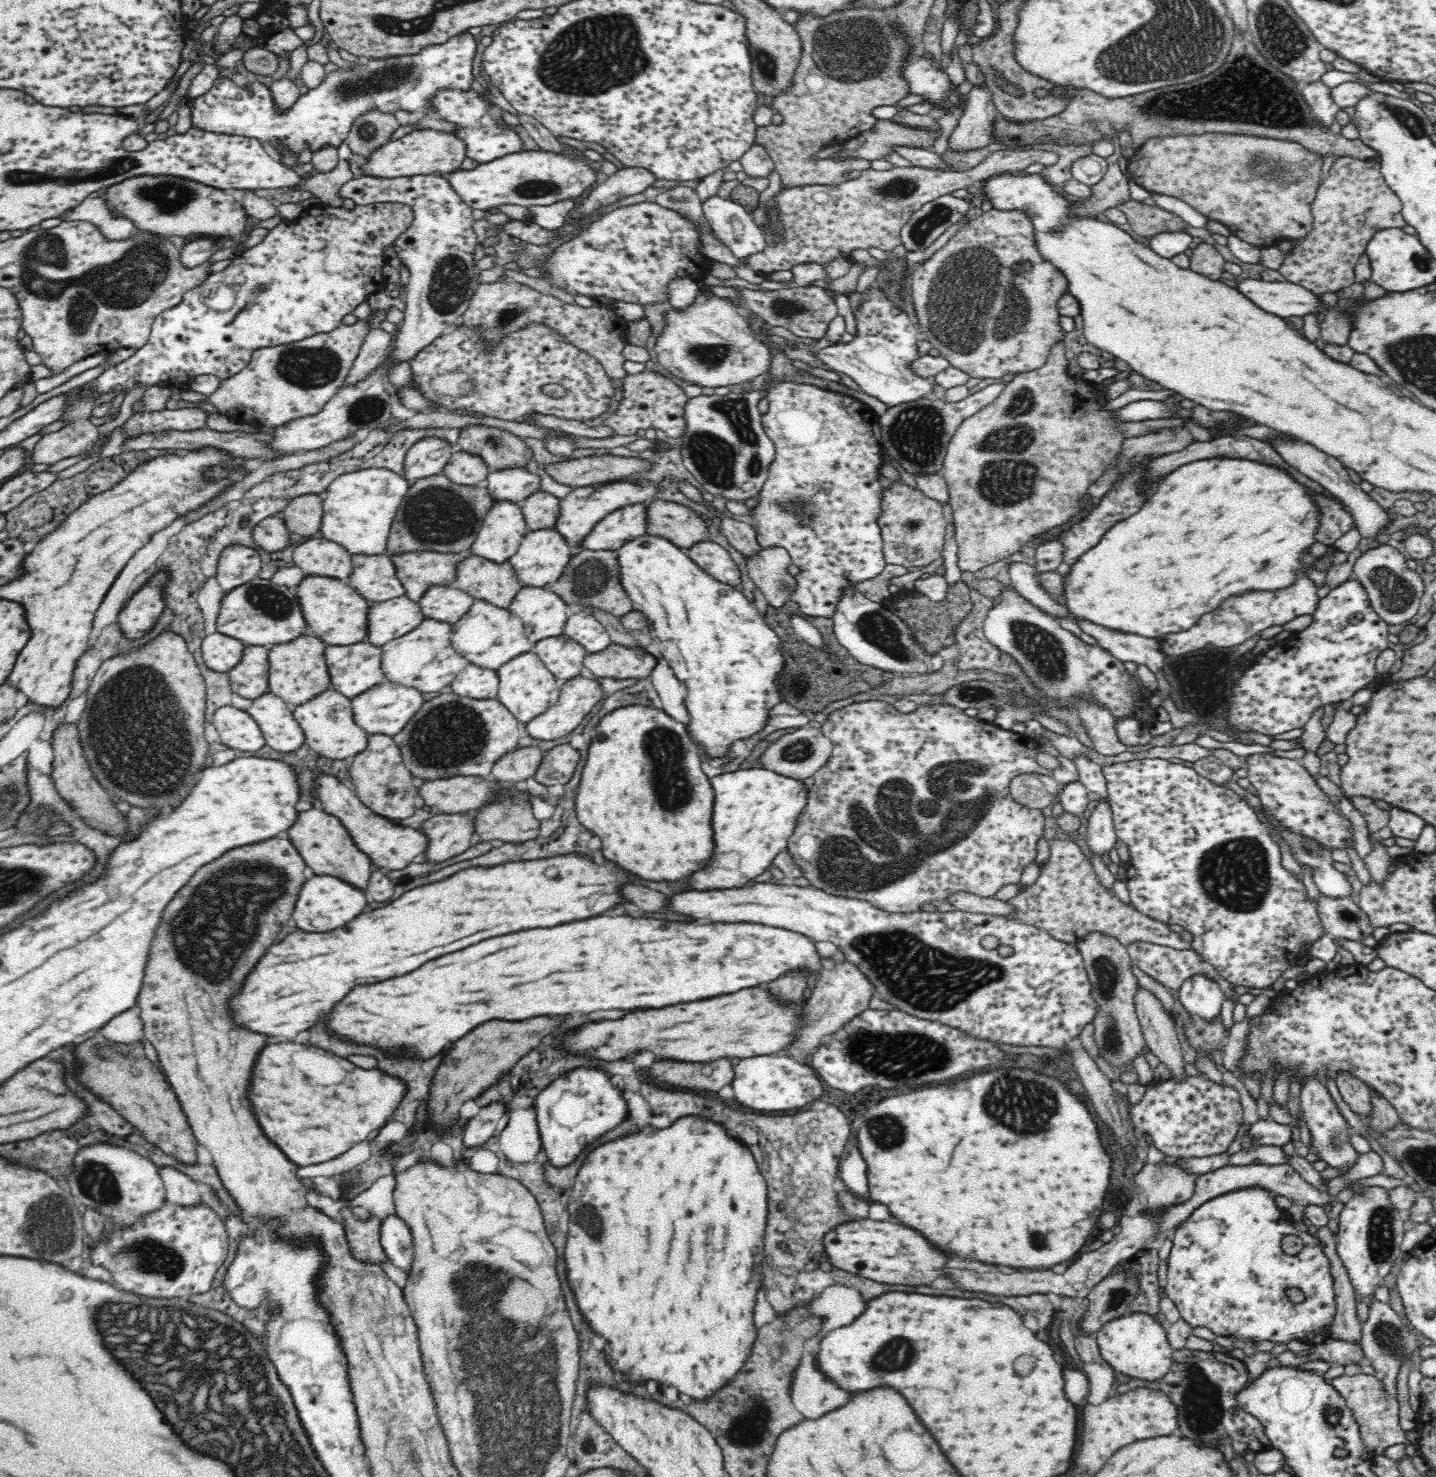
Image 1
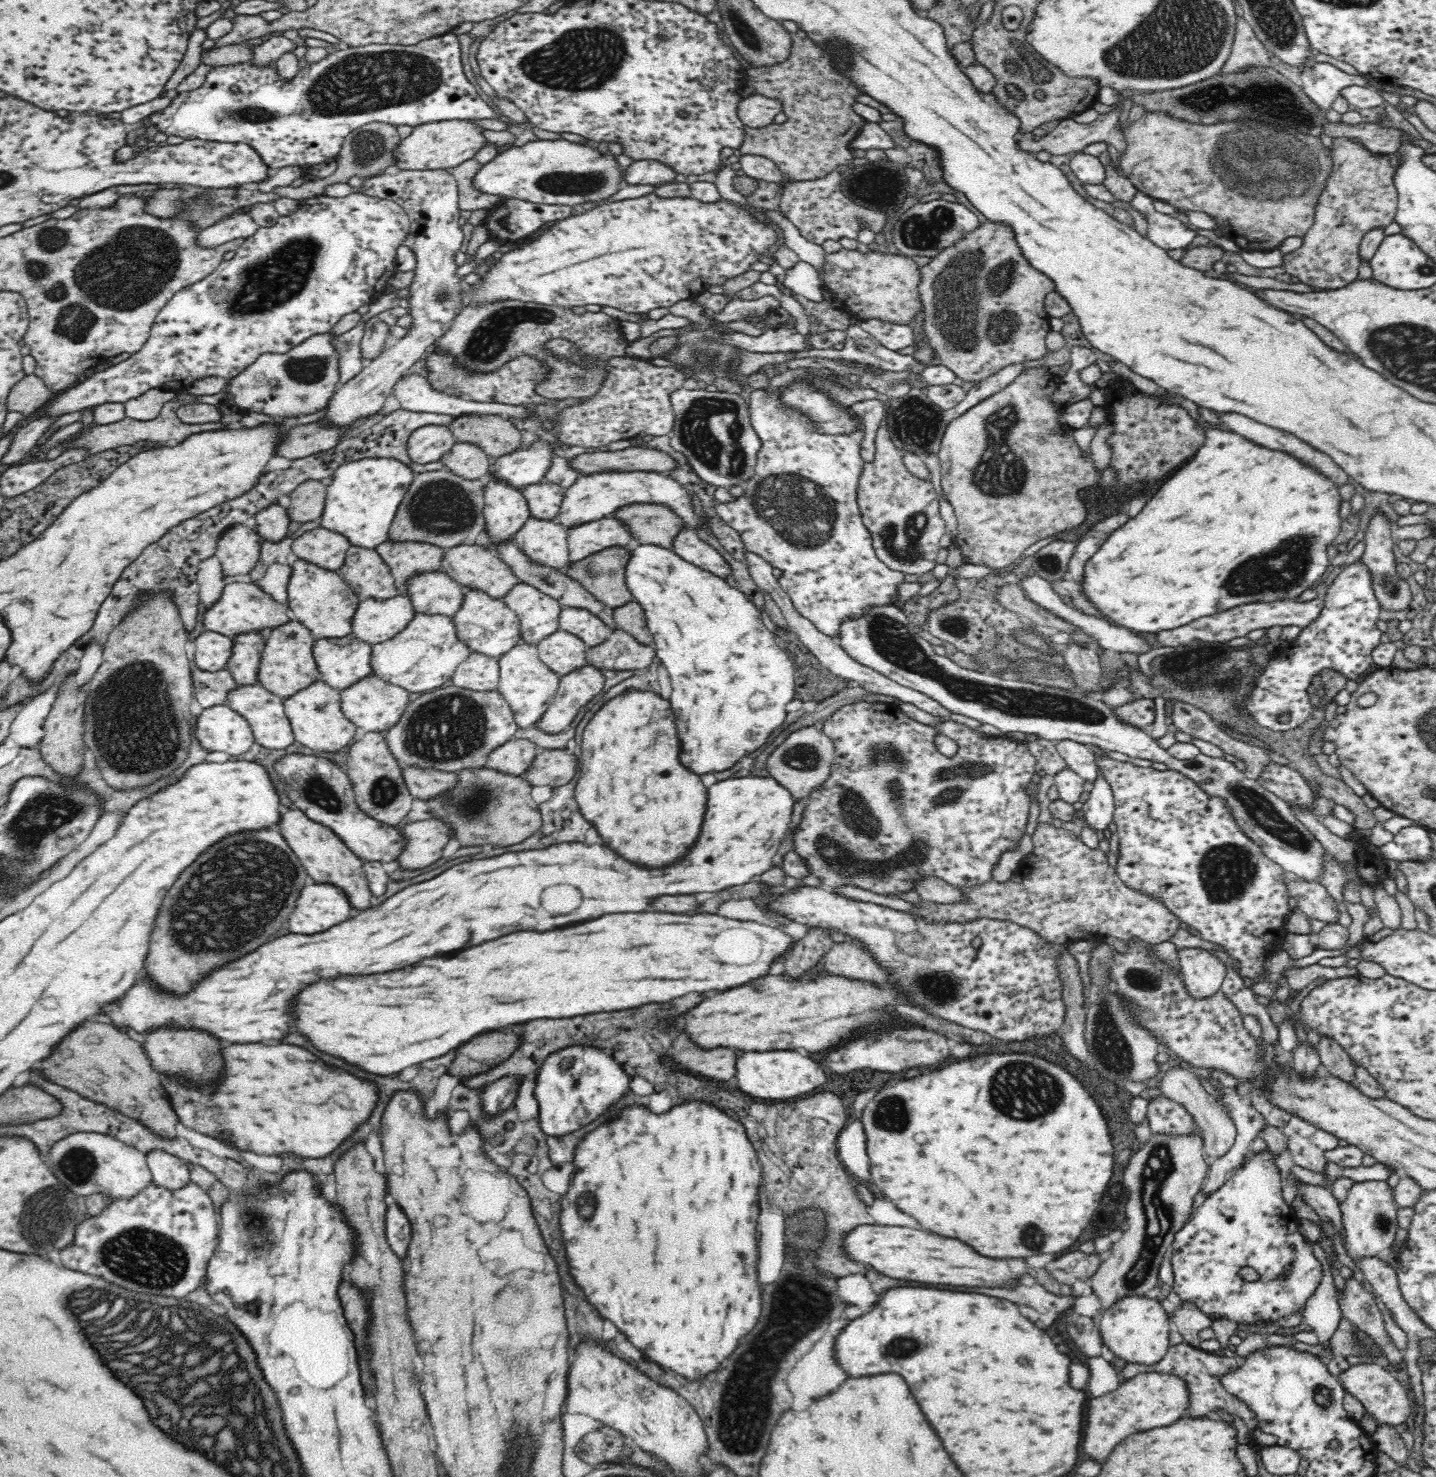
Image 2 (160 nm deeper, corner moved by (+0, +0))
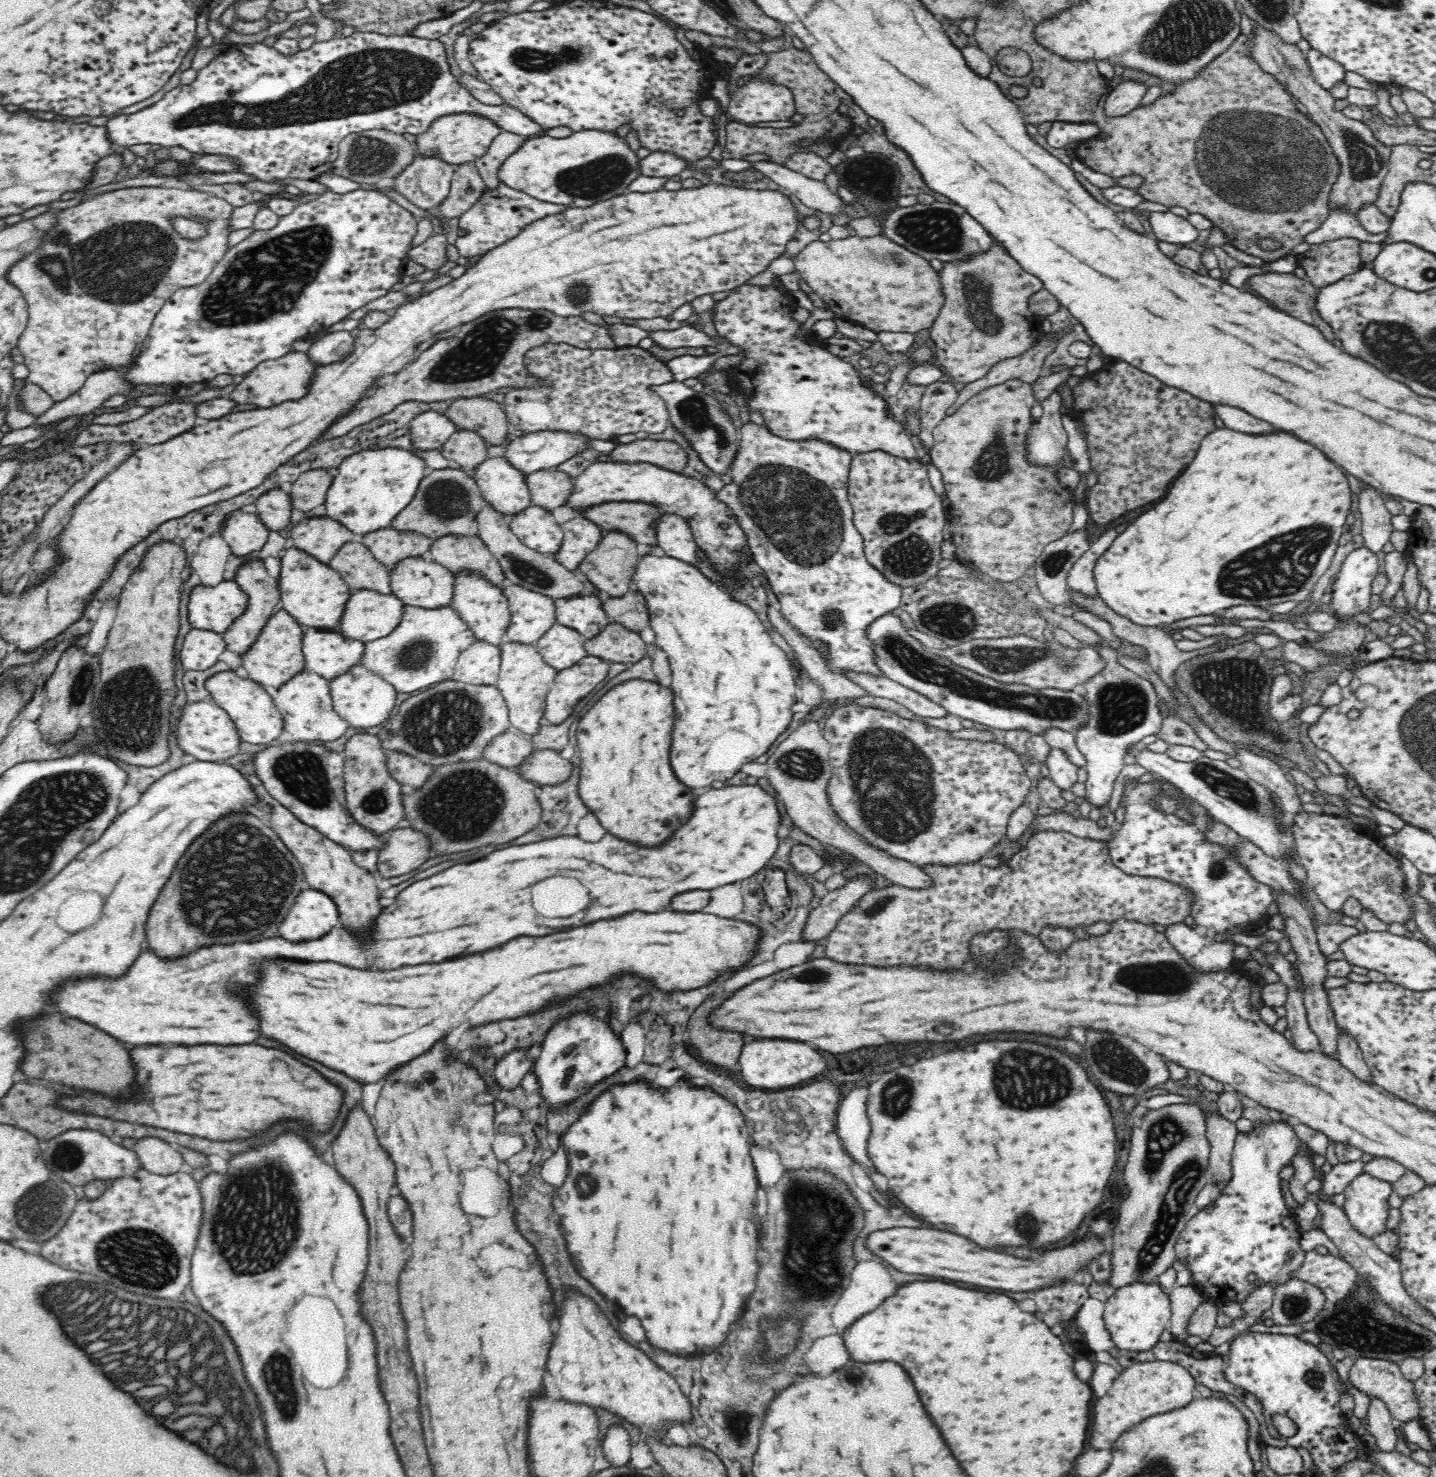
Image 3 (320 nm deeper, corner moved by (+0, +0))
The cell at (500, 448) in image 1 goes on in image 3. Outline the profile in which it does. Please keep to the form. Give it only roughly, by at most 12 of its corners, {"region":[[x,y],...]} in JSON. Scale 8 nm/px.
{"region":[[485,396],[452,398],[445,414],[457,428],[502,444],[508,417]]}

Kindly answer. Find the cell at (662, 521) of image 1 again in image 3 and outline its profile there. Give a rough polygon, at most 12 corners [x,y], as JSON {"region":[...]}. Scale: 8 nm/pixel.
{"region":[[602,502],[581,511],[603,530],[657,544],[663,513],[645,502]]}

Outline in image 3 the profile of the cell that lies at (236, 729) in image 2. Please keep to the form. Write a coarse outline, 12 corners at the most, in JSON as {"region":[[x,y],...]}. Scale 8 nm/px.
{"region":[[186,702],[176,745],[198,761],[222,762],[241,738],[224,709]]}

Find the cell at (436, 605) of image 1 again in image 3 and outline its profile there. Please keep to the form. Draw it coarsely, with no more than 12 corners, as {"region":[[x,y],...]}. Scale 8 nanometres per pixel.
{"region":[[428,555],[389,569],[389,592],[405,605],[448,606],[454,573]]}

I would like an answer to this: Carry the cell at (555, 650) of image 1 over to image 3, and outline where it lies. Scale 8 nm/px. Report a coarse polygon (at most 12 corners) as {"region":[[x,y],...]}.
{"region":[[555,622],[534,645],[555,669],[589,654],[587,638]]}

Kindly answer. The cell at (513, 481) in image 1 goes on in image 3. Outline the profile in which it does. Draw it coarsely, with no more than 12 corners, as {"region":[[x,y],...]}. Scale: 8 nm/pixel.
{"region":[[566,430],[514,437],[505,457],[526,475],[555,468],[591,449]]}

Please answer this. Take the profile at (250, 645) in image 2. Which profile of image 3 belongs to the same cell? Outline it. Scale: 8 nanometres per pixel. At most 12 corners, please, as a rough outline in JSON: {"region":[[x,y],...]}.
{"region":[[262,559],[240,564],[233,580],[248,606],[222,635],[248,650],[280,604],[278,581]]}

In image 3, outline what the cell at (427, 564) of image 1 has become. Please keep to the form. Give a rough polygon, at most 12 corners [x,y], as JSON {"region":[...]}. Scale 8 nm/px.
{"region":[[384,526],[357,537],[389,569],[432,539]]}

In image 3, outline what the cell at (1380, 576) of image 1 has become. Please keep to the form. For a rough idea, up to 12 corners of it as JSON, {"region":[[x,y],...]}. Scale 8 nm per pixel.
{"region":[[1365,482],[1358,504],[1363,544],[1380,552],[1392,534],[1381,493]]}

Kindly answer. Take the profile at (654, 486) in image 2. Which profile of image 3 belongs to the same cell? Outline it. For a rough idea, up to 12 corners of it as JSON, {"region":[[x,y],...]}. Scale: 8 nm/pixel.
{"region":[[651,462],[591,463],[572,510],[645,502],[688,522],[721,588],[739,590],[746,533],[698,478]]}

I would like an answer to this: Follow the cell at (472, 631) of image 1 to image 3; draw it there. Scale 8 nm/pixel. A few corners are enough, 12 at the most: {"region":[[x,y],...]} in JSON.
{"region":[[454,573],[450,605],[477,640],[502,645],[510,624],[502,586]]}

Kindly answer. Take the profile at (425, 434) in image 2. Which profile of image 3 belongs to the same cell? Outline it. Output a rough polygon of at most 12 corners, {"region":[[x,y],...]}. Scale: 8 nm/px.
{"region":[[427,410],[410,420],[416,450],[441,448],[457,426]]}

